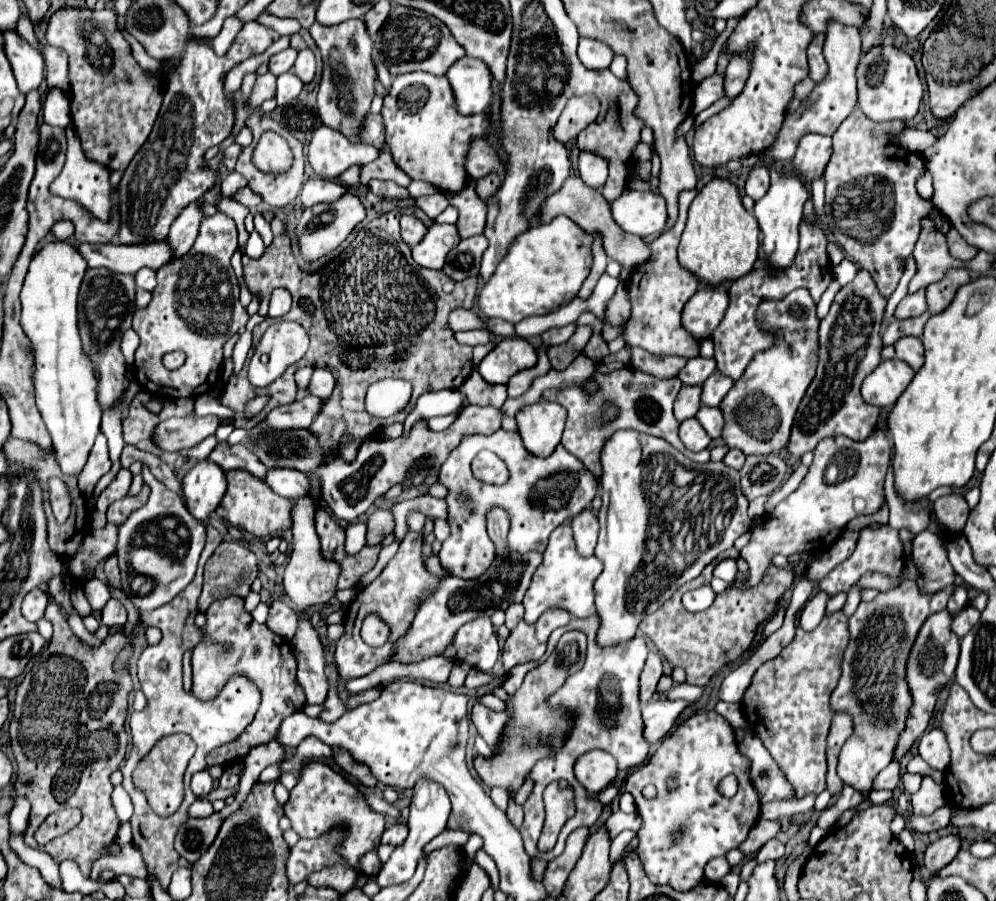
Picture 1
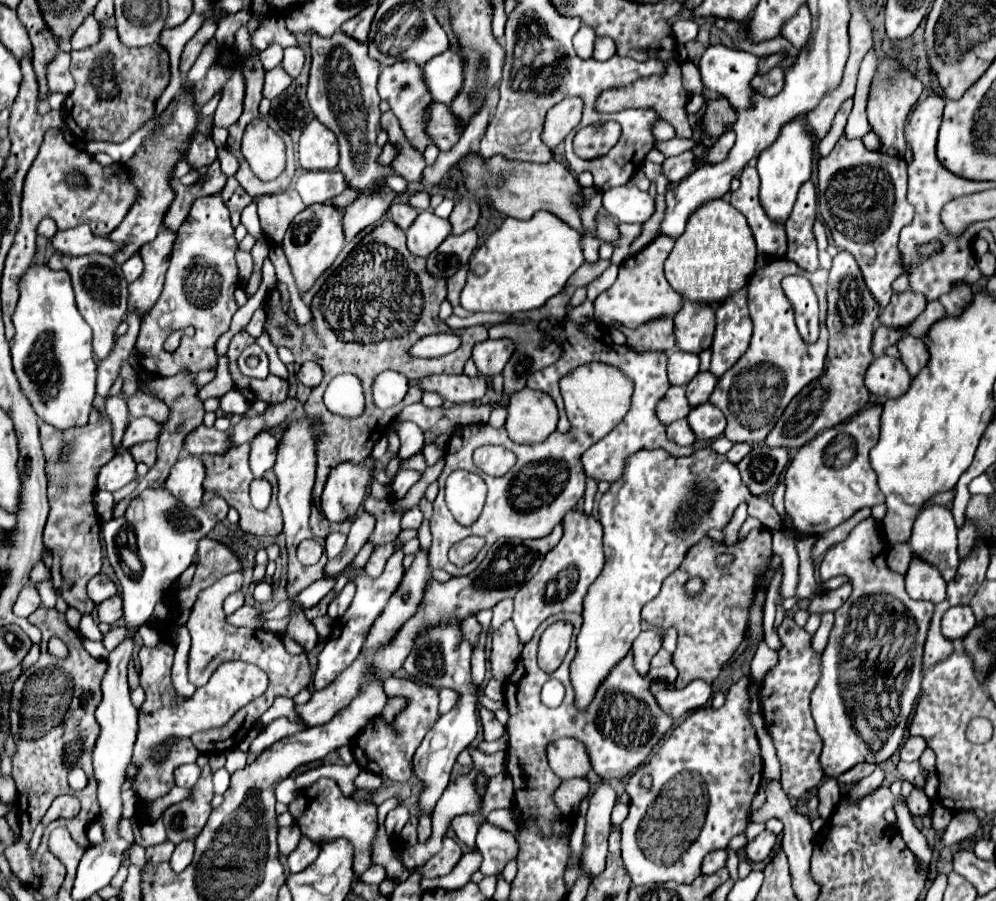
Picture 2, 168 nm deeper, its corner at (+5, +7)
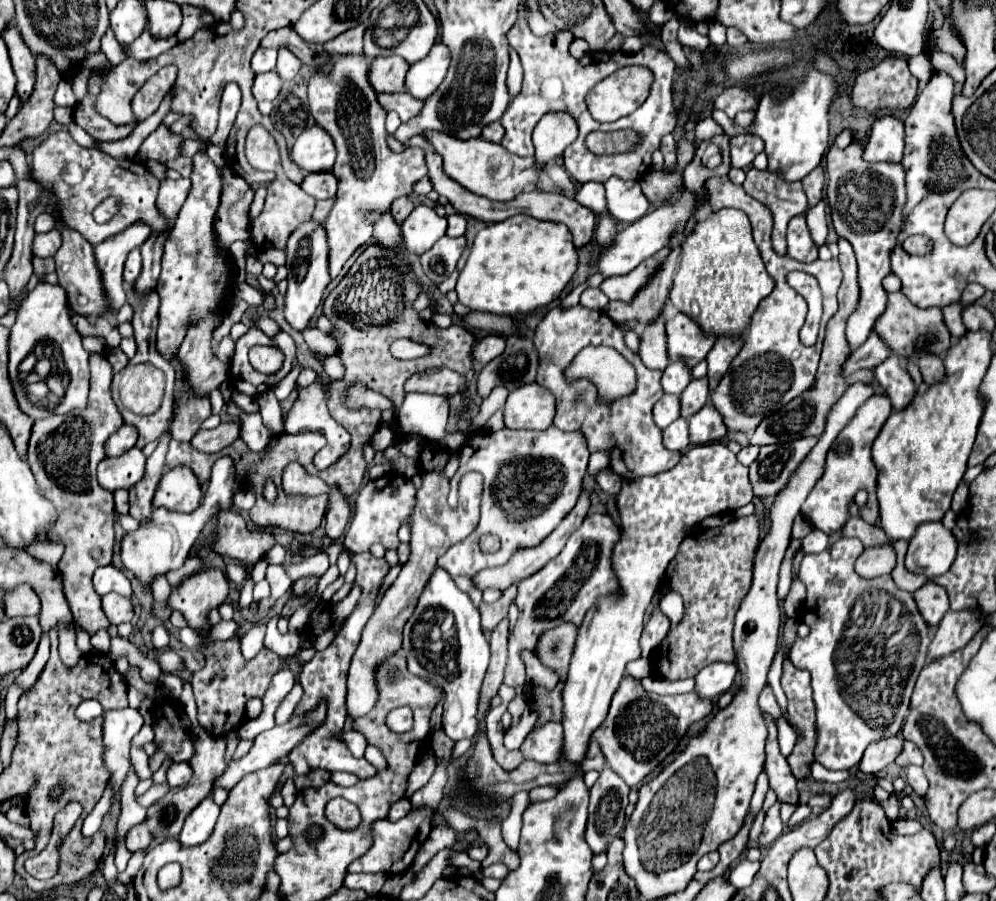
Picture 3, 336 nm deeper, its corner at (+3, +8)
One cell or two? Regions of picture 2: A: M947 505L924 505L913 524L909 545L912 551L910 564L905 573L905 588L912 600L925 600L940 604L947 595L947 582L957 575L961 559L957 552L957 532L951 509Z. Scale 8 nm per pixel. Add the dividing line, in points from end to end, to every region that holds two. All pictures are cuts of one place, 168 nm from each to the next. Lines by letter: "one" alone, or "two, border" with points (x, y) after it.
A: two, border (913, 555), (933, 564), (940, 575), (947, 581)

